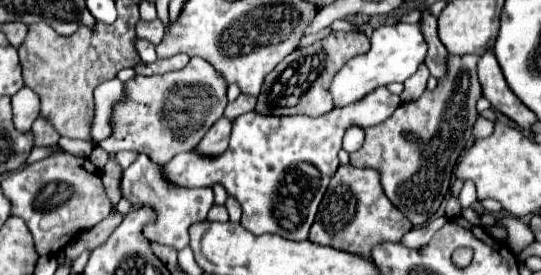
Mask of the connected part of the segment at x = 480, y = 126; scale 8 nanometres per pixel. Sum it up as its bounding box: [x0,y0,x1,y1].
[474,115,494,137]

